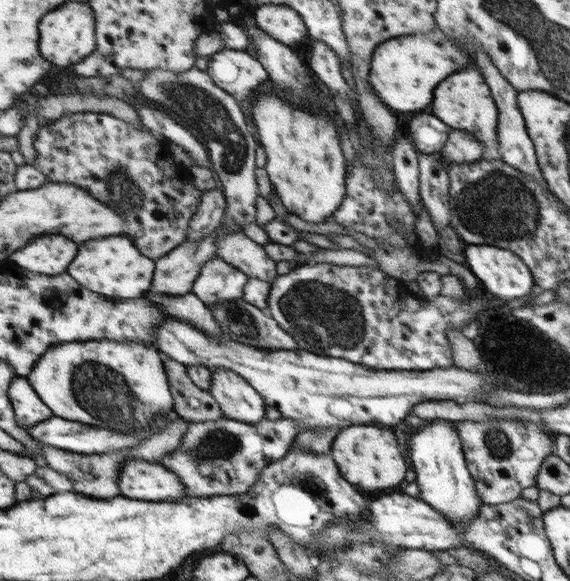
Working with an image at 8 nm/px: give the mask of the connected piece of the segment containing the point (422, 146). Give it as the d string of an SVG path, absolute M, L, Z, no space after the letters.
M420 114L408 122L408 130L417 153L431 154L440 152L452 129L430 114Z

